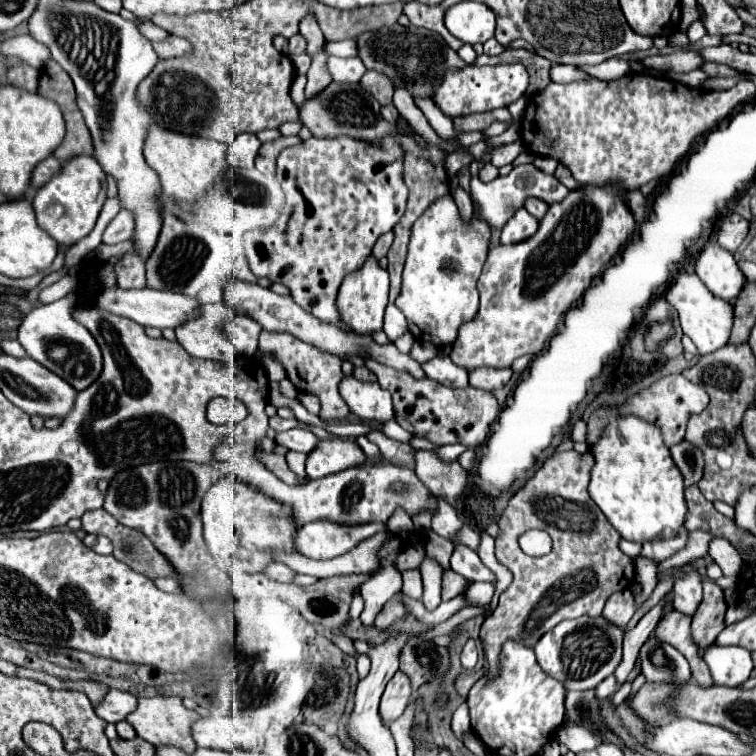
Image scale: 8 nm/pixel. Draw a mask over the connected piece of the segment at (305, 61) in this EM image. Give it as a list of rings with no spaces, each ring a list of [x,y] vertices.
[[[293,55],[291,61],[293,61],[293,65],[295,65],[297,76],[307,74],[311,65],[311,58],[309,55]]]

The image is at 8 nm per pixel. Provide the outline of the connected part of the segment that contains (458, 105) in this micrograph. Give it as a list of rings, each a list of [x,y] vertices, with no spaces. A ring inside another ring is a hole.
[[[509,63],[509,65],[497,65],[497,67],[467,67],[467,69],[449,69],[445,73],[445,79],[441,87],[435,91],[433,101],[447,117],[459,117],[467,113],[479,113],[479,111],[491,111],[497,107],[507,107],[519,97],[525,95],[529,87],[529,71],[523,63]]]

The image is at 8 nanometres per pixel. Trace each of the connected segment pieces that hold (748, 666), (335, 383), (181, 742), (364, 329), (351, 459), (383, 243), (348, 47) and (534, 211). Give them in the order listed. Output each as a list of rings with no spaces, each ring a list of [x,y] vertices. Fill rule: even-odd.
[[[709,647],[705,663],[711,669],[713,683],[725,687],[741,687],[751,677],[753,659],[747,649],[741,647]]]
[[[263,331],[259,335],[259,347],[257,347],[259,355],[267,355],[273,353],[273,357],[283,365],[283,369],[287,371],[289,381],[303,393],[311,393],[315,397],[319,397],[321,401],[321,411],[319,417],[323,421],[331,421],[331,419],[345,419],[349,415],[349,407],[345,405],[343,397],[339,395],[339,383],[345,377],[341,371],[341,359],[333,357],[331,353],[325,351],[317,351],[317,347],[299,341],[297,337],[289,335],[289,333],[269,333]]]
[[[161,695],[139,699],[139,707],[127,717],[127,721],[137,731],[137,737],[153,743],[155,747],[161,747],[161,745],[177,747],[177,749],[181,749],[181,751],[185,751],[189,755],[197,749],[197,745],[193,741],[193,735],[191,735],[191,727],[199,719],[201,719],[199,713],[187,709],[183,705],[181,697],[161,697]]]
[[[369,257],[365,265],[357,271],[345,277],[341,283],[339,295],[337,295],[337,311],[341,317],[341,323],[345,323],[355,333],[377,333],[383,329],[383,313],[387,307],[387,295],[389,295],[389,275],[385,269],[379,267],[379,263]]]
[[[321,441],[307,457],[305,471],[309,479],[321,479],[345,469],[361,467],[367,461],[359,445],[349,441]]]
[[[391,231],[377,239],[377,243],[375,243],[375,259],[381,259],[381,257],[387,255],[387,251],[391,247],[391,241],[393,241],[393,233]]]
[[[355,39],[325,41],[323,51],[327,55],[335,55],[335,57],[353,57],[353,55],[357,55],[357,43],[355,43]]]
[[[529,197],[527,201],[525,201],[525,209],[533,215],[533,217],[537,217],[537,219],[541,219],[543,215],[545,215],[545,211],[547,211],[547,203],[545,201],[541,201],[541,199],[537,199],[537,197]]]

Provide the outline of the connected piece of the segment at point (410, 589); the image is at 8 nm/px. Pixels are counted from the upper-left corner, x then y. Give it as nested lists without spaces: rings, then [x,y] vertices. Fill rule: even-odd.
[[[405,569],[403,573],[403,593],[411,599],[421,599],[423,593],[423,585],[421,585],[421,575],[417,569]]]

